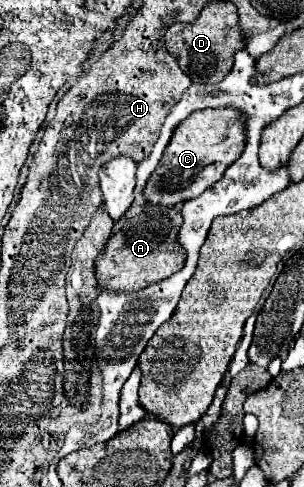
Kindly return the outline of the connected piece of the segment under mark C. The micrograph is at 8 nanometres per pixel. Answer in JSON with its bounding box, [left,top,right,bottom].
[143,108,243,208]

